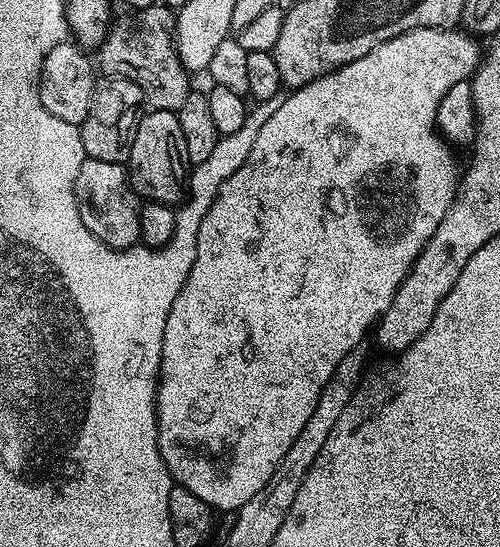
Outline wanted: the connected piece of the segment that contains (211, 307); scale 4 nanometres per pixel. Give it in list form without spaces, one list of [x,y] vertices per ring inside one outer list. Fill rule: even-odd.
[[[455,27],[413,29],[409,33],[401,33],[389,41],[377,45],[377,49],[369,49],[369,53],[357,61],[347,63],[343,67],[337,68],[336,71],[321,76],[320,79],[306,83],[304,87],[294,88],[284,98],[281,109],[277,109],[277,113],[273,113],[273,117],[269,117],[269,121],[265,121],[265,126],[261,129],[257,141],[253,144],[253,149],[249,152],[249,157],[245,157],[245,165],[241,165],[241,169],[237,169],[237,173],[233,173],[233,177],[229,177],[229,181],[225,181],[221,185],[209,213],[205,213],[205,221],[201,221],[197,233],[197,255],[193,257],[193,269],[189,269],[189,277],[186,279],[181,293],[177,293],[177,301],[173,301],[173,305],[169,309],[169,317],[165,321],[165,337],[161,341],[159,390],[155,393],[155,416],[159,426],[159,452],[169,469],[172,480],[178,486],[189,489],[189,493],[197,493],[197,497],[201,497],[201,501],[205,501],[208,507],[216,512],[238,511],[241,505],[245,505],[245,501],[249,501],[265,486],[265,481],[269,481],[269,477],[273,477],[273,469],[277,469],[277,465],[281,465],[281,457],[285,457],[285,452],[301,434],[305,421],[309,421],[313,409],[317,409],[321,389],[325,389],[325,385],[333,377],[337,365],[341,365],[341,357],[345,357],[345,353],[349,353],[354,347],[360,346],[366,335],[368,338],[369,332],[376,326],[377,320],[389,309],[397,289],[411,271],[415,259],[423,252],[423,246],[427,244],[429,237],[433,237],[437,225],[441,225],[449,205],[455,200],[461,178],[461,167],[455,164],[455,155],[451,152],[452,144],[437,130],[438,106],[441,105],[442,98],[449,92],[449,89],[452,89],[453,85],[463,80],[470,80],[471,76],[475,74],[475,70],[479,68],[481,62],[481,43],[480,47],[479,43],[480,40],[476,36]]]

